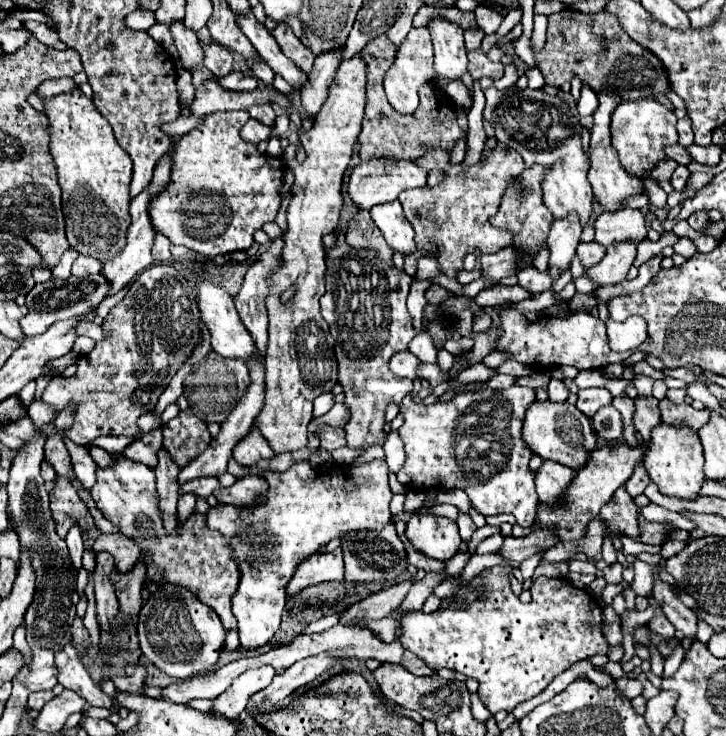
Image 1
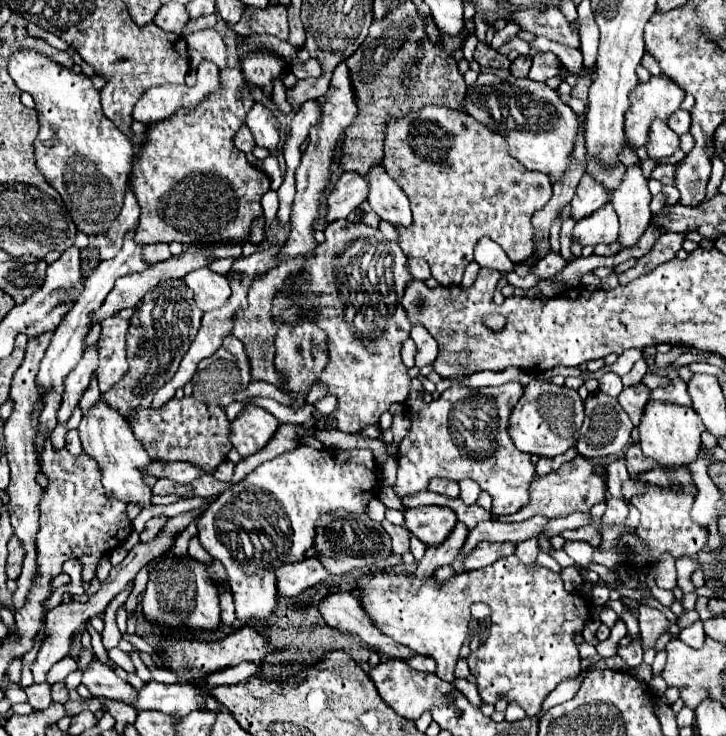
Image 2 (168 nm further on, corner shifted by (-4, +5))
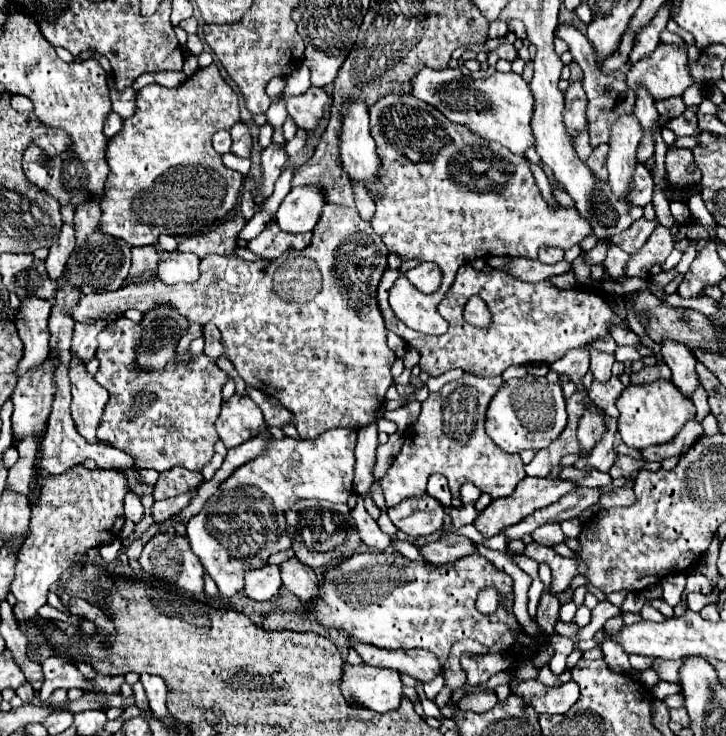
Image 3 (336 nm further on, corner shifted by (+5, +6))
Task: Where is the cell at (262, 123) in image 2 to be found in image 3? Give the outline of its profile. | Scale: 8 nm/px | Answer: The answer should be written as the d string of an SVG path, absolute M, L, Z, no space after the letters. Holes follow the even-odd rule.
M238 121L232 129L232 153L238 155L238 157L248 157L250 155L250 149L252 149L252 135L250 135L250 129L244 121Z

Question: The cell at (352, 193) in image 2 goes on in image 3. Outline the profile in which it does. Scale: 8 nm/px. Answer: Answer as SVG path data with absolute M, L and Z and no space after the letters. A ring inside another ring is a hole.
M322 185L292 187L276 213L276 221L282 231L290 233L312 231L320 219L324 203L326 193Z

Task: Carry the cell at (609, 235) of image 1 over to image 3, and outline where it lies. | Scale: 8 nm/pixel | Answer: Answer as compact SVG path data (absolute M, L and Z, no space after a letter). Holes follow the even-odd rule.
M386 95L376 105L372 105L370 107L370 131L372 131L372 137L376 141L376 149L380 153L380 161L382 161L382 169L380 169L380 179L382 181L380 181L378 187L382 187L382 191L384 191L382 197L380 197L380 201L376 203L376 213L374 213L372 221L370 221L372 227L374 227L374 231L382 237L382 241L386 243L386 247L392 253L400 255L402 259L414 259L416 257L420 261L430 261L430 263L436 263L440 267L440 271L442 271L442 283L440 283L440 287L434 293L428 293L426 295L426 293L418 291L408 279L398 279L394 283L394 287L390 289L390 307L392 307L392 311L410 329L416 329L416 331L422 331L422 333L430 333L430 335L442 335L448 329L448 323L440 317L440 313L436 311L436 305L442 301L442 297L446 295L448 287L454 283L454 275L456 275L458 267L462 267L462 265L466 265L466 263L470 263L470 261L474 261L478 257L480 259L486 259L486 257L492 257L492 255L520 255L520 257L538 259L538 249L540 247L570 249L570 247L578 245L582 239L594 235L592 233L592 225L588 225L588 221L584 221L584 217L580 217L580 213L576 213L576 207L570 207L570 209L558 207L558 209L554 209L554 207L550 207L544 201L544 197L540 195L540 189L538 189L538 185L534 181L534 175L530 171L530 165L528 165L526 157L508 153L508 149L504 149L502 145L496 145L492 141L486 141L484 137L472 133L464 125L458 125L458 123L448 121L442 113L436 113L436 109L432 109L432 105L424 105L424 101L420 101L420 99L412 97L412 95L402 95L402 97L398 97L398 95Z

